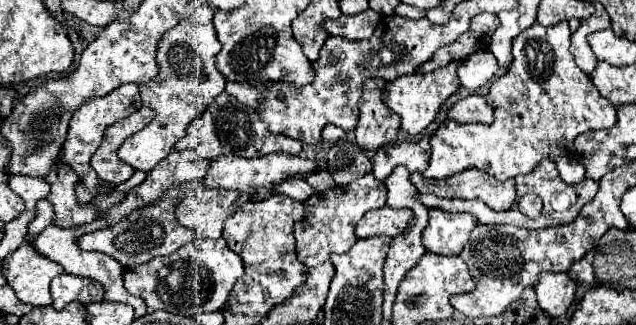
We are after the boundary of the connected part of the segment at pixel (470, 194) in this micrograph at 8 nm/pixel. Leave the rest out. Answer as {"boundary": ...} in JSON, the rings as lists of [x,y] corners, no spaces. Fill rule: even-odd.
{"boundary":[[[470,168],[460,172],[456,178],[448,178],[448,198],[480,200],[492,210],[510,210],[516,202],[516,188],[514,180],[498,182],[494,176]]]}

